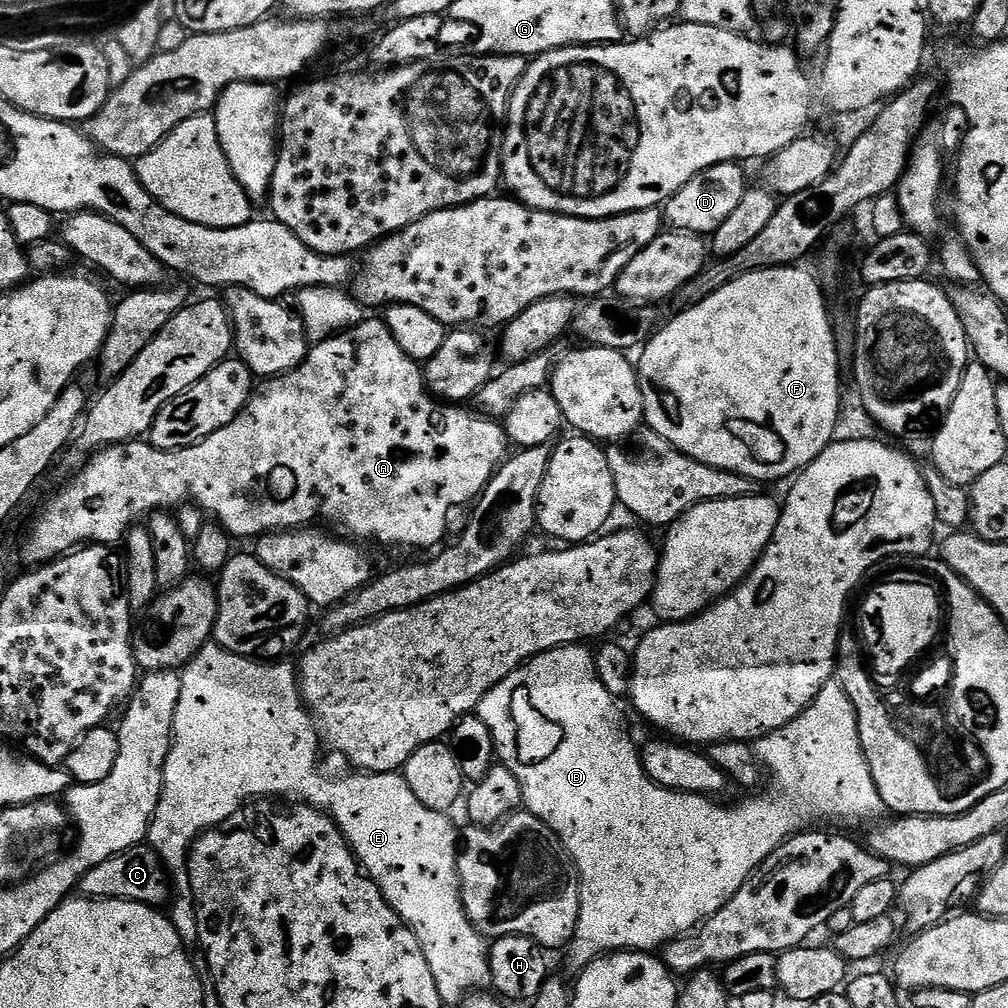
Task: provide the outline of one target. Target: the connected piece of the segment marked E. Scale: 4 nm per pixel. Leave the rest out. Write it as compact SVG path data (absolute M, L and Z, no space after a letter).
M209 642L200 649L200 652L196 657L193 658L188 664L184 665L182 671L180 672L180 693L176 699L176 709L174 710L174 718L172 719L172 745L168 751L168 757L166 758L166 766L164 767L164 785L162 786L162 794L160 795L160 801L156 807L156 813L152 815L152 823L148 826L148 839L147 843L153 848L155 852L160 855L160 861L164 863L165 869L169 873L175 874L175 872L183 873L185 871L187 862L188 862L188 850L191 848L194 841L197 837L200 836L200 833L205 830L216 830L221 826L227 825L224 824L236 811L241 808L245 802L255 801L257 798L295 798L297 801L303 802L305 804L311 804L312 807L323 812L324 815L330 817L333 822L335 822L337 828L340 829L340 833L344 835L345 842L348 843L348 847L351 848L354 855L356 855L357 861L363 869L363 871L369 876L369 878L378 886L378 890L386 898L386 902L395 912L404 920L404 923L408 925L408 929L413 932L413 934L418 938L418 946L422 946L422 954L426 954L426 966L430 966L430 974L434 974L434 986L438 986L438 994L440 995L441 1000L444 1001L445 1005L456 1006L459 1005L460 1001L464 999L465 996L469 995L473 990L480 990L485 987L491 981L492 975L490 974L490 966L488 965L488 952L486 951L486 940L485 937L480 935L479 930L475 928L473 924L468 921L468 915L464 910L464 904L460 900L460 879L458 878L458 870L456 869L456 858L458 855L458 828L448 821L449 817L443 812L435 812L430 810L426 806L422 806L422 802L418 802L418 798L414 798L414 790L410 790L410 786L407 782L404 781L403 775L400 772L361 772L359 770L349 771L349 776L340 776L337 780L327 780L324 777L324 772L320 769L320 748L322 749L322 741L320 739L320 734L316 730L316 725L312 722L312 717L304 703L304 697L300 692L300 681L298 679L298 672L295 667L292 668L288 662L261 662L255 658L249 658L246 656L239 656L233 652L227 652L225 648L221 648L219 644L215 642Z

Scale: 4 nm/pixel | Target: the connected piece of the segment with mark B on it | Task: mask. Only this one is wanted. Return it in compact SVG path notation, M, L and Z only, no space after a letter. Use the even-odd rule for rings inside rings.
M580 642L542 652L538 656L532 657L527 664L521 664L519 668L515 668L505 680L494 685L484 695L478 709L480 720L486 722L486 730L490 730L492 735L499 763L508 768L510 774L514 774L514 778L518 778L518 786L522 790L523 807L527 811L533 812L554 833L574 869L574 875L580 886L580 909L578 910L576 929L566 948L568 964L574 970L584 969L593 959L605 953L621 950L648 952L649 950L663 949L664 945L681 936L683 932L700 927L702 921L710 918L718 910L722 910L722 906L726 906L726 902L730 902L734 898L734 894L738 894L738 890L742 890L742 886L756 872L756 867L764 863L766 857L773 850L780 847L791 836L811 829L815 825L812 824L815 820L833 820L836 824L864 824L863 826L868 826L873 822L885 819L886 809L882 802L882 794L878 794L878 786L874 786L874 778L870 774L870 766L866 762L858 738L858 718L854 714L854 706L850 702L846 690L842 690L842 686L836 679L830 679L822 686L822 690L814 698L814 702L810 702L810 706L806 710L802 710L802 714L798 714L798 718L794 718L794 722L786 722L786 726L773 732L767 732L765 736L761 736L755 741L754 753L766 773L767 779L768 776L772 779L772 792L766 793L765 796L752 794L749 795L752 796L749 800L740 800L733 808L723 808L722 805L716 804L720 802L707 796L699 796L689 792L675 792L658 786L644 773L644 768L640 765L639 751L633 750L628 756L628 751L632 748L631 742L620 732L616 732L612 736L612 708L608 703L613 703L614 698L599 681L593 655L593 649L588 649L588 646ZM592 704L604 705L601 708L592 709Z

